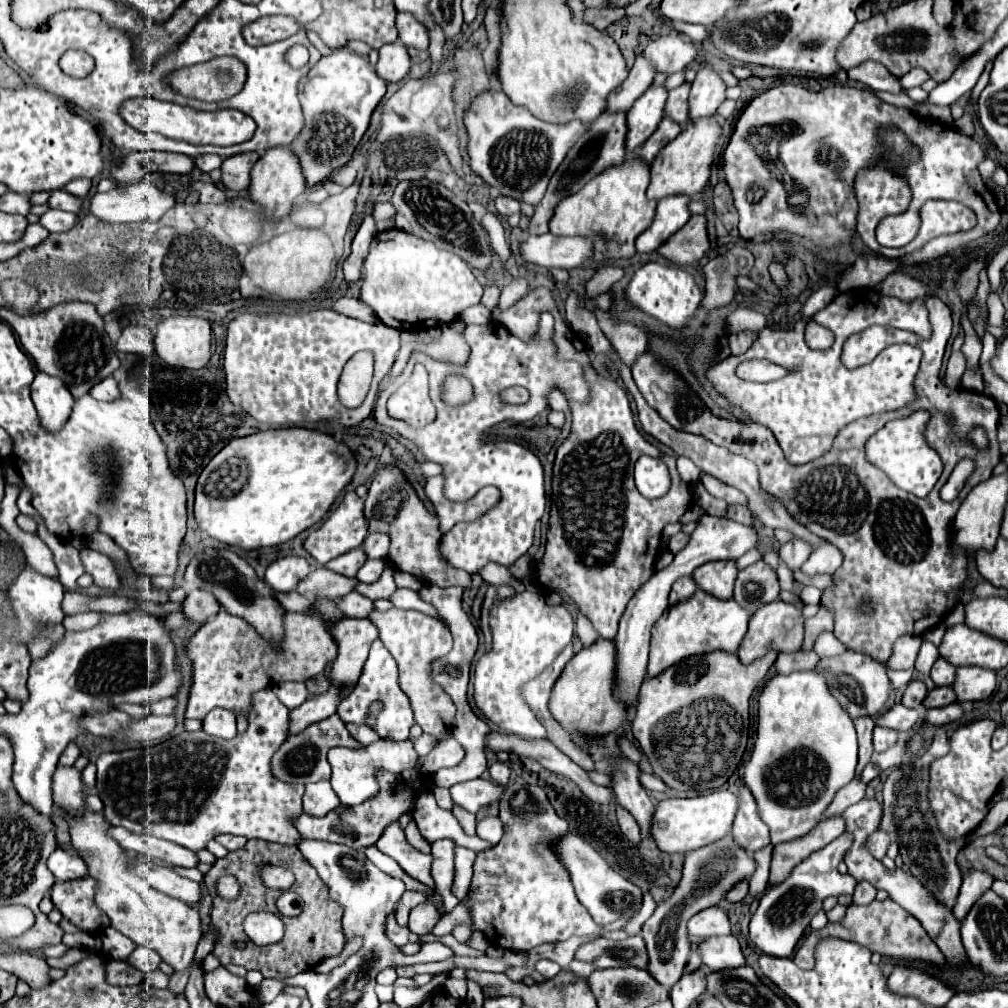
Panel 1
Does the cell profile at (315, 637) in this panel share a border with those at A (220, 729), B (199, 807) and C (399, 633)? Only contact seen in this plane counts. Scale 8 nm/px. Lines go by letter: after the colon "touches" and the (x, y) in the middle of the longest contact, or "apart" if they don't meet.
A: touches (220, 707)
B: touches (251, 700)
C: apart

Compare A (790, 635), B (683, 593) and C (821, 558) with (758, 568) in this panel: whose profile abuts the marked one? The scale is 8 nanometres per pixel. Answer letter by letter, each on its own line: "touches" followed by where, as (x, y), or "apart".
A: touches (765, 605)
B: apart
C: apart

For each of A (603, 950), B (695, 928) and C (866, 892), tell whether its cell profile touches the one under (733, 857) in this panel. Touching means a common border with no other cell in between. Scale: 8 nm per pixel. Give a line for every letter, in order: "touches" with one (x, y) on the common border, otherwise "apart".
A: touches (645, 949)
B: touches (693, 915)
C: apart

